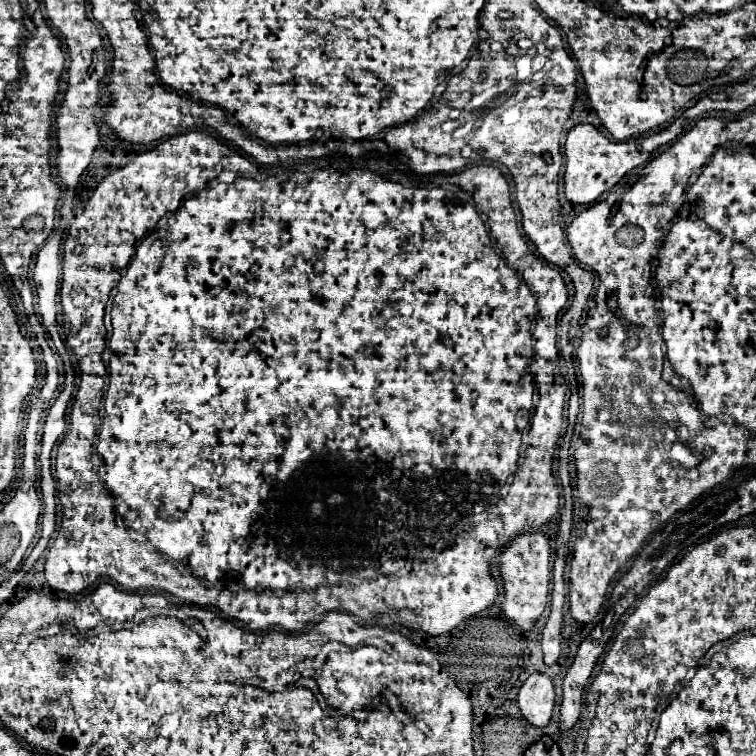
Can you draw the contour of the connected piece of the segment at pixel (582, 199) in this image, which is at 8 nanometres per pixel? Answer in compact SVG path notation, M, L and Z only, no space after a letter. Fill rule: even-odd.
M678 118L666 130L658 134L650 134L644 138L628 140L628 142L610 142L606 136L602 136L594 126L580 124L574 126L568 132L566 144L564 144L564 154L566 154L566 172L564 172L564 194L568 202L572 204L594 204L602 194L610 192L622 176L626 176L636 164L644 164L652 158L654 150L658 150L662 144L673 142L683 132L684 119ZM675 131L675 136L672 136Z

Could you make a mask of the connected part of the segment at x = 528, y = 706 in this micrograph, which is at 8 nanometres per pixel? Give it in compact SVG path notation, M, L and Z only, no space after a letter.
M532 674L518 692L518 708L522 718L538 728L544 728L554 710L554 684L546 674Z

